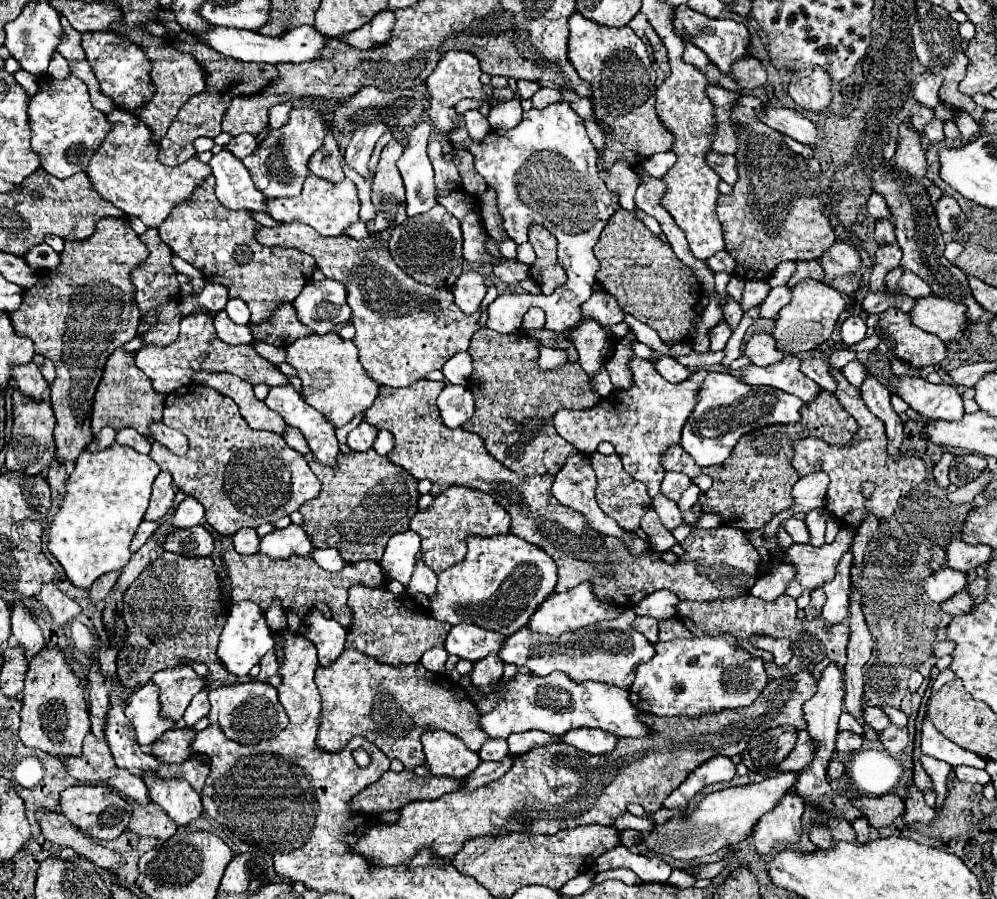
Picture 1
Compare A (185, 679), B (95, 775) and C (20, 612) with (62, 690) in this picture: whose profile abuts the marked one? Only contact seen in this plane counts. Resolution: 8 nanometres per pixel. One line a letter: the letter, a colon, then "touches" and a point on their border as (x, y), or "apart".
A: apart
B: touches (82, 749)
C: touches (37, 654)

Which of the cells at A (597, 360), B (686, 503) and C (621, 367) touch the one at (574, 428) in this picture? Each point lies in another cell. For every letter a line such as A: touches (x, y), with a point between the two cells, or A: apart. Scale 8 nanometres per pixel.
A: apart
B: touches (680, 511)
C: touches (632, 376)

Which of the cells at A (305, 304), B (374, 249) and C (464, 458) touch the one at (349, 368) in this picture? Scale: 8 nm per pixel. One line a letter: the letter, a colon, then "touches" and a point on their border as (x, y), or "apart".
A: touches (322, 334)
B: touches (364, 365)
C: touches (373, 402)

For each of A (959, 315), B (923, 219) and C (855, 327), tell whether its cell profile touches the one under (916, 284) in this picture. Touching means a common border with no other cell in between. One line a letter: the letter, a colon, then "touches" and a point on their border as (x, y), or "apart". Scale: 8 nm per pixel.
A: touches (925, 297)
B: touches (921, 278)
C: apart

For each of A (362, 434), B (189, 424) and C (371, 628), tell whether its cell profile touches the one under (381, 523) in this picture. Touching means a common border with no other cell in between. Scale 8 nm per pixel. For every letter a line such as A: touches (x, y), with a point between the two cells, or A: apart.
A: touches (361, 451)
B: touches (318, 479)
C: apart

